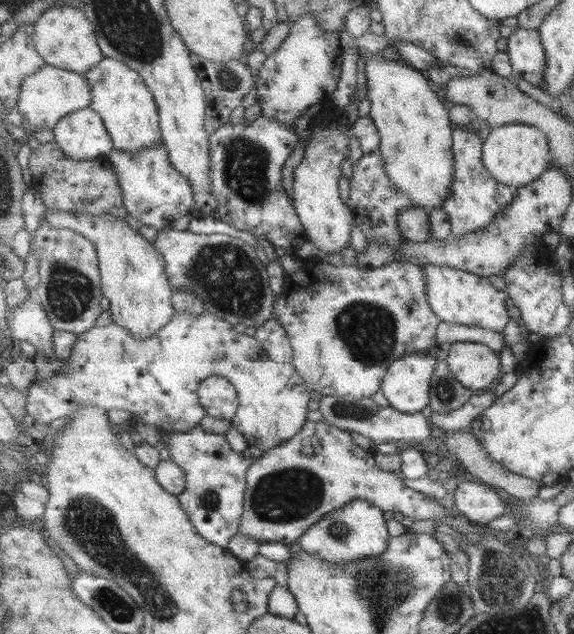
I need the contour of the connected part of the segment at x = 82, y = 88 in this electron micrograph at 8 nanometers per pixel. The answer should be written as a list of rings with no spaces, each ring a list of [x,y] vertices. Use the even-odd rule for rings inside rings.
[[[47,64],[25,80],[17,111],[24,116],[25,126],[28,128],[55,130],[66,116],[89,108],[92,102],[92,88],[89,86],[87,74]]]

